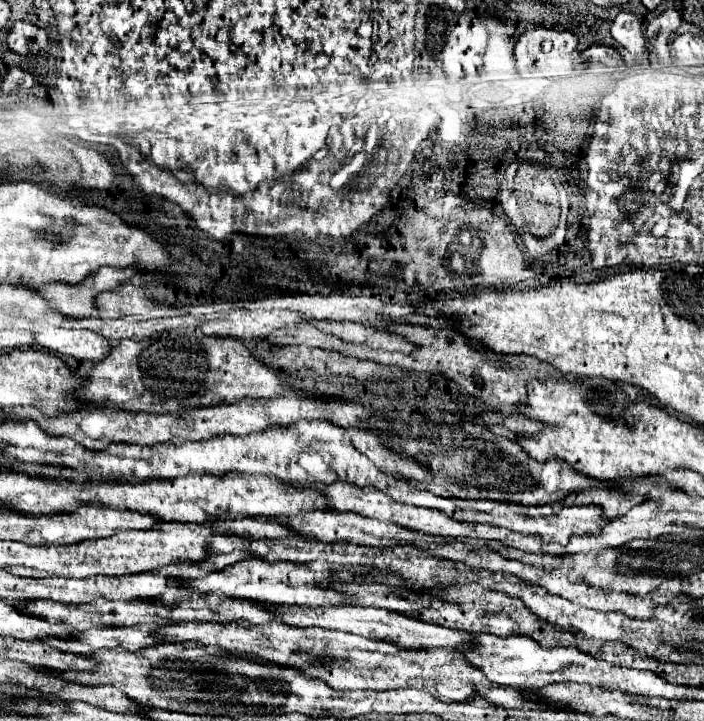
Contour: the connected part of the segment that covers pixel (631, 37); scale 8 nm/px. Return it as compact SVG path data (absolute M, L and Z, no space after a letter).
M619 13L613 19L611 35L619 45L623 45L627 51L635 55L645 51L645 37L641 33L641 23L633 13Z

